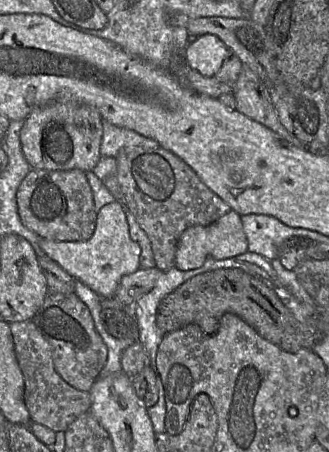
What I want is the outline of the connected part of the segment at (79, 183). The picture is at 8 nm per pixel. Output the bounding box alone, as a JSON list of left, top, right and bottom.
[16,169,97,242]

